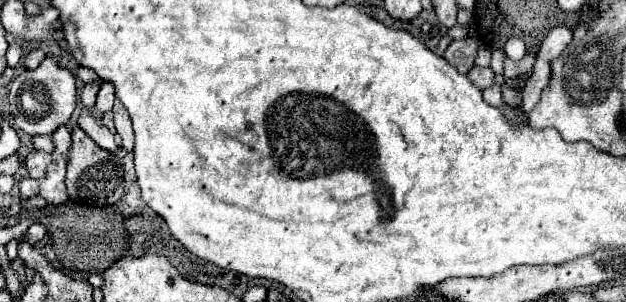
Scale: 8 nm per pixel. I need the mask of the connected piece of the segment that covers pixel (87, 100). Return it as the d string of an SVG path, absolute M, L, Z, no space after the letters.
M87 83L81 91L81 103L85 109L93 109L95 107L95 97L97 97L99 85L97 83Z

